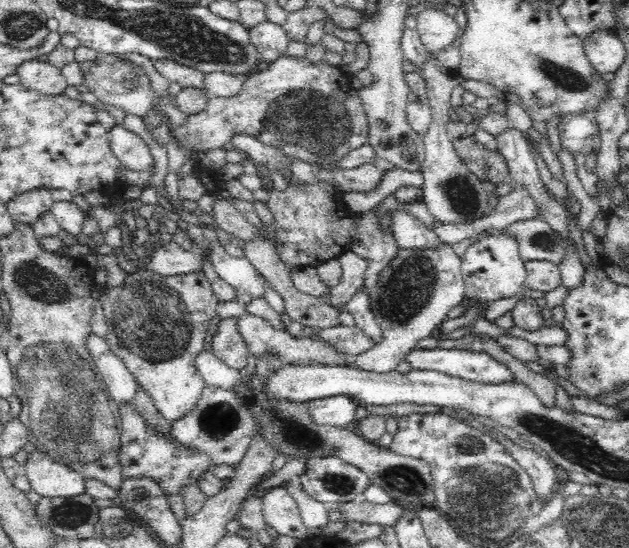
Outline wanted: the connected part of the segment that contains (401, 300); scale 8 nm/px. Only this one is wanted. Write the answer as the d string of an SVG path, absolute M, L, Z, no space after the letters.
M441 242L434 250L399 249L388 266L380 271L376 284L368 290L371 310L381 326L383 341L369 351L353 357L353 368L376 373L397 370L403 363L402 359L415 350L419 339L439 335L439 327L447 319L447 312L459 305L466 296L460 270L461 258L451 246Z

